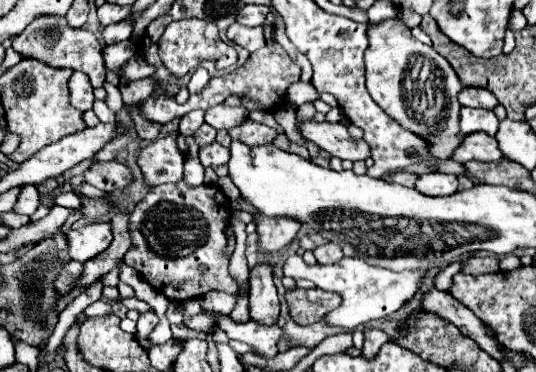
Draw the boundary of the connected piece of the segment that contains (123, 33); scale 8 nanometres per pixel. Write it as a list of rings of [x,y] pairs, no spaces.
[[[120,22],[120,24],[110,24],[104,28],[102,32],[102,38],[104,38],[104,44],[114,44],[118,40],[126,40],[132,32],[132,26],[128,22]]]

